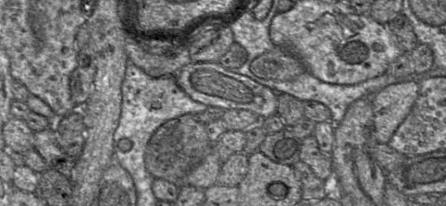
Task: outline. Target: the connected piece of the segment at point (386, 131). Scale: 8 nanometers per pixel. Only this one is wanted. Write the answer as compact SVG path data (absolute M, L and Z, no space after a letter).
M403 81L388 85L372 96L374 136L378 143L389 142L411 111L418 94L418 81Z

